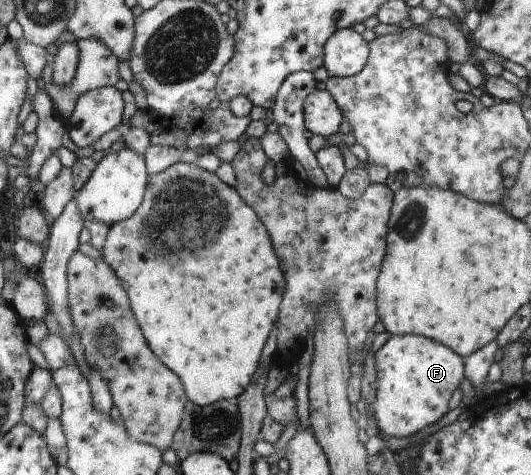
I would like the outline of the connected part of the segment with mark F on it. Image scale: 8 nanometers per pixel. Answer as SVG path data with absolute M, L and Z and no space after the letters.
M393 335L375 354L377 395L372 404L377 426L385 438L403 438L434 425L449 411L449 397L461 385L465 367L451 348L419 335Z

